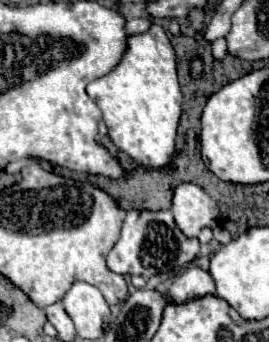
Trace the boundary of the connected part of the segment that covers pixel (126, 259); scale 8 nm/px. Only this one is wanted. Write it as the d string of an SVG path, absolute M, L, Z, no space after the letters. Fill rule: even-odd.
M128 210L122 226L120 240L108 254L108 268L116 274L140 274L150 278L160 272L170 272L184 264L190 264L200 252L198 238L184 236L174 224L170 210L150 212L150 210Z

